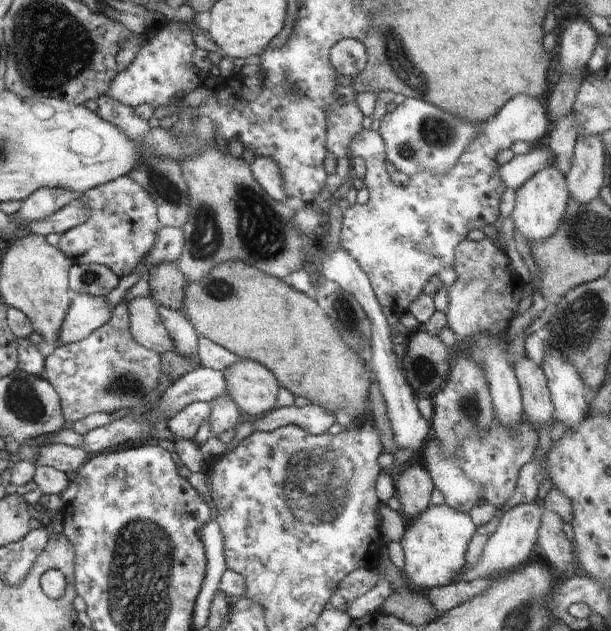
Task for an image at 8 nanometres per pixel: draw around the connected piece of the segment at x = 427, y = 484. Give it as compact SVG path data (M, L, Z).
M420 464L407 466L396 481L396 490L400 496L400 512L410 520L420 516L430 504L430 493L434 485L430 473Z

